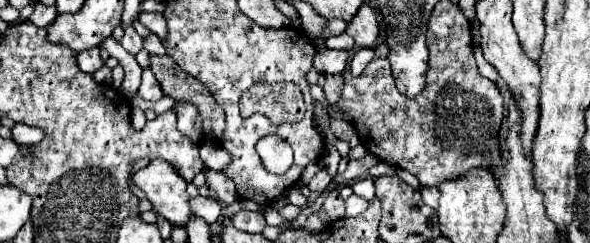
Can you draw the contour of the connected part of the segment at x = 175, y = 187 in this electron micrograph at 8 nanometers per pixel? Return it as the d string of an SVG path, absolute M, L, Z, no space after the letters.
M153 159L145 169L133 175L133 183L151 201L153 211L165 217L171 227L187 227L191 219L189 195L185 191L187 183L167 161Z

